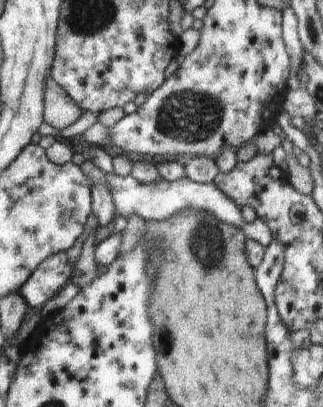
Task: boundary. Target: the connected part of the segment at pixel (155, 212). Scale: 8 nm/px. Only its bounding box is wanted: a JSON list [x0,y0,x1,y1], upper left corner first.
[105,173,273,249]

